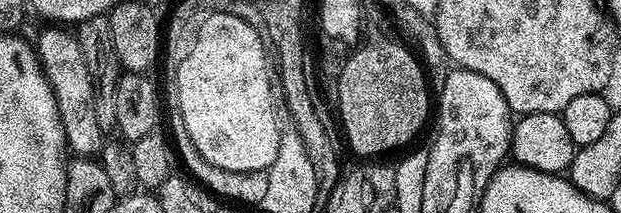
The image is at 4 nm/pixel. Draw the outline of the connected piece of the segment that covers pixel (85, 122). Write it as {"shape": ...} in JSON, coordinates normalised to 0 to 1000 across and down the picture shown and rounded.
{"shape":[[[76,117],[64,155],[63,202],[60,197],[63,300],[69,310],[72,362],[85,418],[110,695],[116,714],[121,704],[122,732],[153,737],[169,667],[169,615],[156,568],[156,512],[150,512],[150,399],[137,268],[130,249],[130,211],[126,178],[108,146],[113,141],[95,117]]]}

